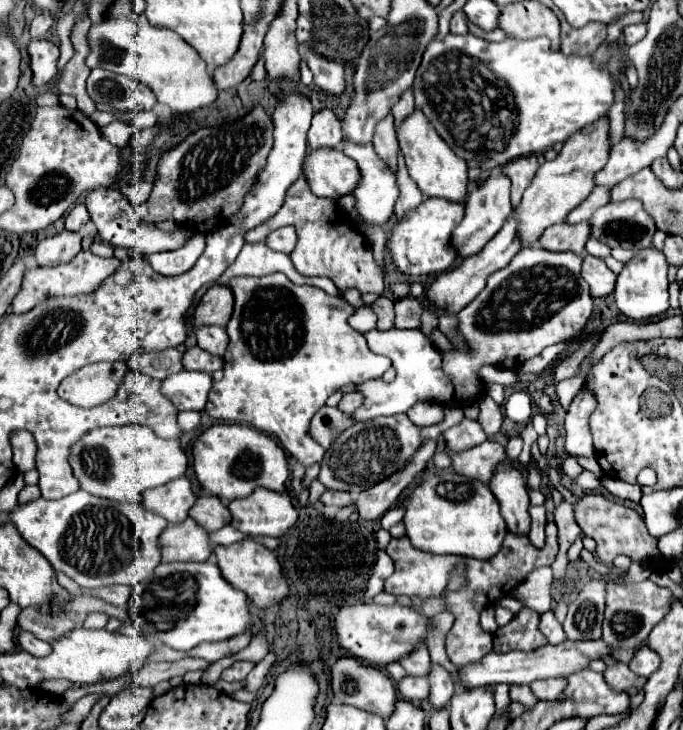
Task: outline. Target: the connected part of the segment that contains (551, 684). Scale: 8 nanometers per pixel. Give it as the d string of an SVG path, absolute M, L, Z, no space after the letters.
M551 679L551 681L533 681L531 689L539 699L559 701L567 687L567 679Z

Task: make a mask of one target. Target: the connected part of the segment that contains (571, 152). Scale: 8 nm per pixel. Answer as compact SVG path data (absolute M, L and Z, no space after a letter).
M607 121L595 129L595 133L583 133L583 137L571 137L567 145L559 151L555 161L547 161L539 167L531 185L525 189L523 199L517 207L513 207L511 217L519 223L517 237L521 247L535 247L543 231L551 225L563 223L567 215L591 193L595 187L595 173L607 163L609 145L607 145Z

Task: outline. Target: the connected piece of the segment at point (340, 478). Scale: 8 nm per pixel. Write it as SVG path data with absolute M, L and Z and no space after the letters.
M391 415L391 417L375 417L369 421L355 423L345 433L341 433L331 449L327 451L327 457L321 461L319 481L327 489L335 491L347 491L347 493L361 493L363 489L369 489L371 485L395 475L405 465L411 463L415 453L423 447L425 441L437 441L441 435L439 425L431 427L419 427L411 423L407 415Z

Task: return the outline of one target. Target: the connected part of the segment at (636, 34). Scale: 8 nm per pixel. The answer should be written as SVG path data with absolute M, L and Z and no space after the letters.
M637 23L637 25L629 25L623 29L623 37L625 37L625 43L633 45L637 43L639 39L645 37L645 23Z

